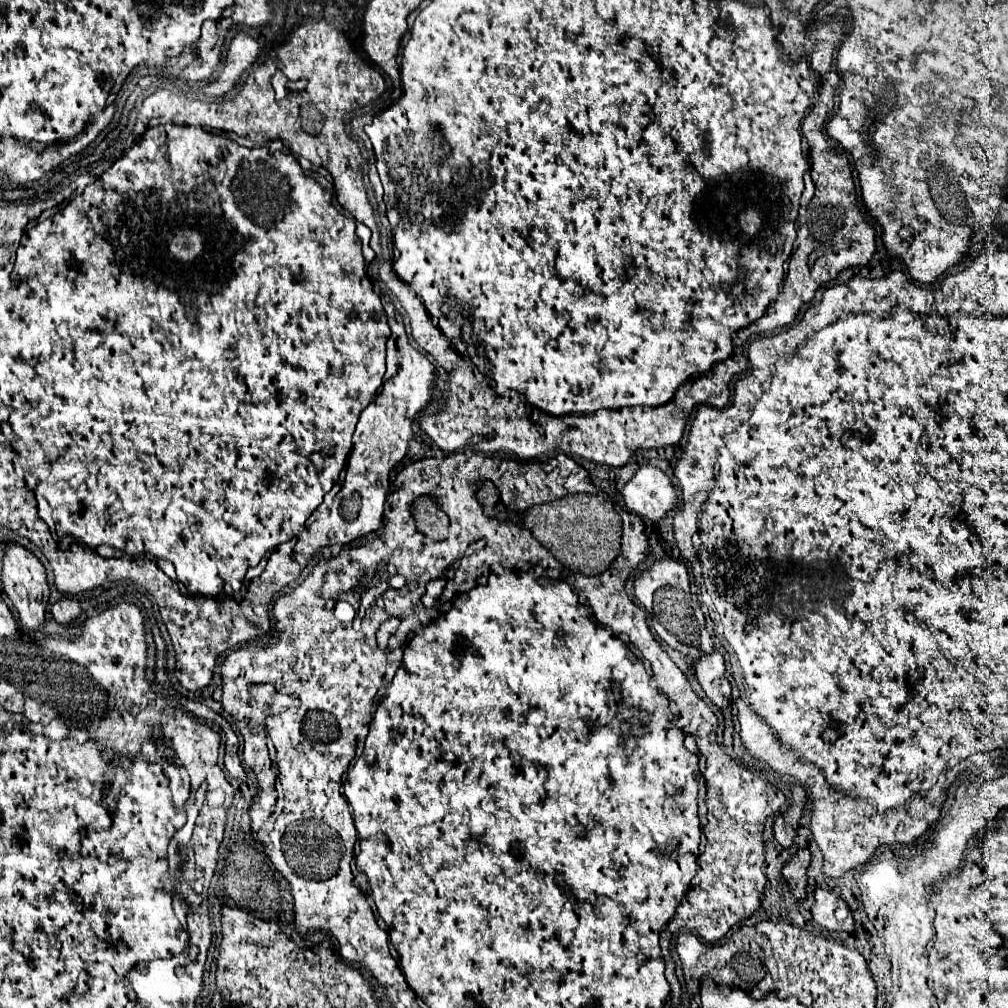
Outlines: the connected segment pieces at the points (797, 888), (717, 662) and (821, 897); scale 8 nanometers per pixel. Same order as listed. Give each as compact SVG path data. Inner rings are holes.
M798 849L782 867L782 875L790 887L790 893L796 899L802 899L806 895L806 871L810 865L810 851L808 849Z
M702 653L696 661L696 679L708 699L718 705L726 717L724 745L732 747L732 713L730 713L730 683L724 675L724 657L722 653Z
M814 889L814 905L810 909L812 919L830 929L830 931L852 931L854 929L854 919L852 913L848 909L848 905L844 903L844 899L832 895L830 891L824 889Z

